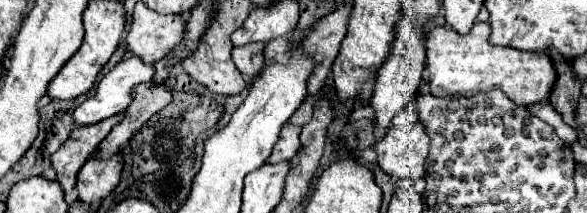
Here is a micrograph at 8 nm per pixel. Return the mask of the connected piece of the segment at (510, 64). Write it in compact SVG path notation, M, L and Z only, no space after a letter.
M476 22L470 34L456 34L448 26L438 26L428 32L426 52L428 52L428 72L430 72L430 92L434 96L474 96L478 92L490 92L494 88L502 90L518 106L532 106L548 100L552 84L556 82L556 70L552 68L552 58L546 52L522 52L506 46L494 46L488 42L490 24Z

